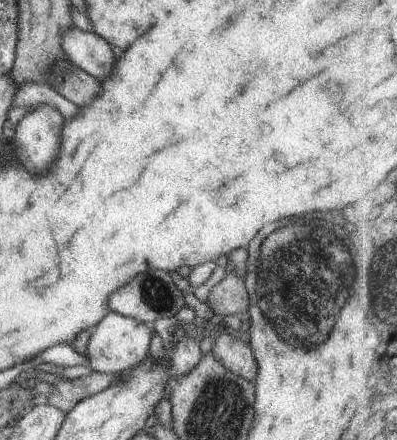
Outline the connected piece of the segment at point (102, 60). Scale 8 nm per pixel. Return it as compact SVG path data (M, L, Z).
M73 26L62 33L60 43L67 58L86 73L104 79L114 71L114 48L96 32Z

